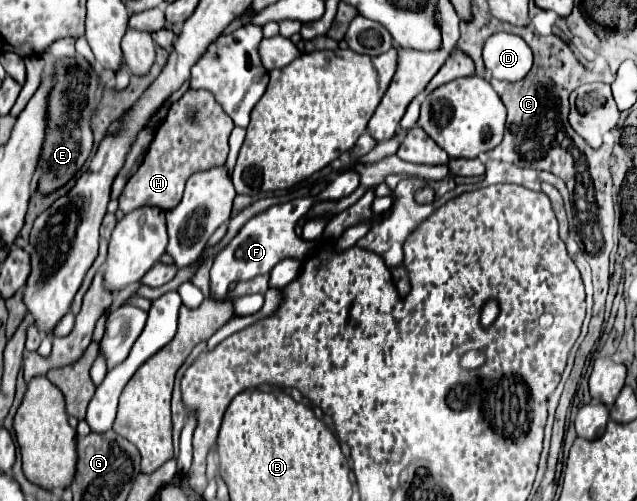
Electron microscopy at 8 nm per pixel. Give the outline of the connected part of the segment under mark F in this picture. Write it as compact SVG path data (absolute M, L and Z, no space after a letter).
M348 170L344 174L340 174L326 190L322 190L318 196L306 196L306 198L296 198L292 202L286 204L278 204L272 206L264 212L260 212L258 216L254 216L252 220L248 220L242 230L236 234L236 238L216 256L214 266L210 270L210 299L214 302L226 302L228 300L228 284L234 282L246 282L252 280L260 274L270 274L272 268L282 262L284 258L296 258L296 260L304 260L312 250L314 250L314 242L306 242L302 238L296 236L294 228L298 224L300 218L304 218L312 206L316 202L324 202L324 200L340 200L344 196L350 196L356 188L358 188L358 172L356 170Z

